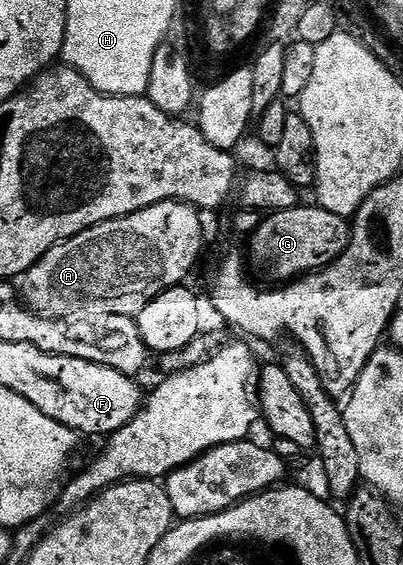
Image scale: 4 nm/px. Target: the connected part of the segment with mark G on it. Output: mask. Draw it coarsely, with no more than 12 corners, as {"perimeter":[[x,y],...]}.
{"perimeter":[[314,204],[260,220],[251,261],[275,283],[326,269],[351,227]]}

